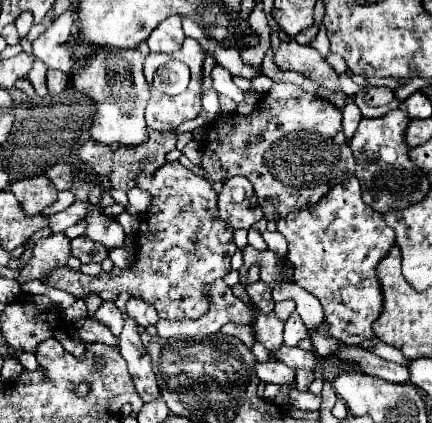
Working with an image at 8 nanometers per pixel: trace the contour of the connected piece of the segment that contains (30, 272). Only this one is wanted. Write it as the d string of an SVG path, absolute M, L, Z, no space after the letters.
M65 232L59 234L51 234L47 238L39 238L33 246L33 256L29 260L27 266L21 268L17 282L19 284L27 284L29 280L47 280L47 276L65 266L67 260L71 256L69 250L69 240L65 236Z

